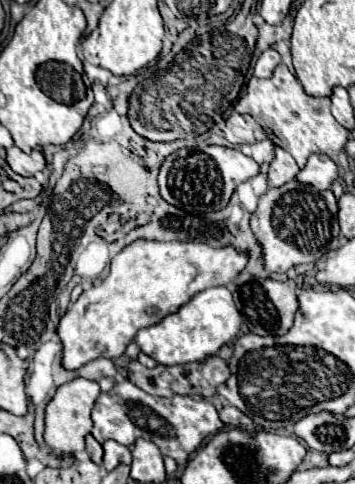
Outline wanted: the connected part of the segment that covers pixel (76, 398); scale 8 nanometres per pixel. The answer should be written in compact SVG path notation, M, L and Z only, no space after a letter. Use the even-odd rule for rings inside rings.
M74 379L68 381L66 385L60 385L56 395L52 397L52 401L46 407L46 431L44 431L44 439L46 445L62 455L72 455L78 451L84 451L84 437L86 433L90 433L92 429L92 417L90 411L94 407L94 401L100 395L100 385L96 381L90 379Z

